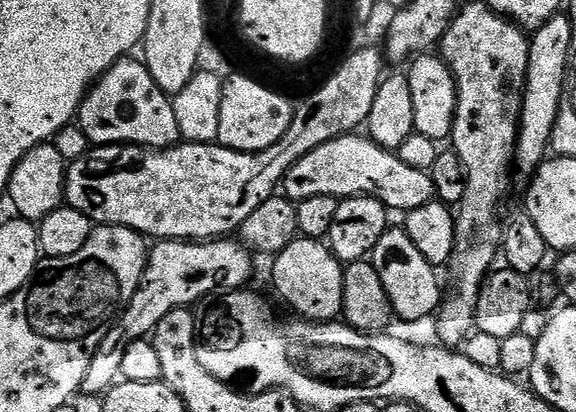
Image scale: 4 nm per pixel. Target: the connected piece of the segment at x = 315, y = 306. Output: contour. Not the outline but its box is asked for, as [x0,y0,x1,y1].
[271,238,345,322]

